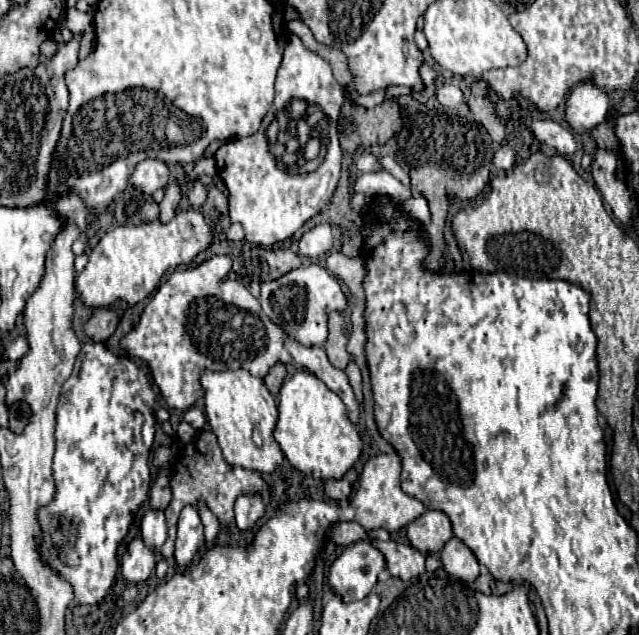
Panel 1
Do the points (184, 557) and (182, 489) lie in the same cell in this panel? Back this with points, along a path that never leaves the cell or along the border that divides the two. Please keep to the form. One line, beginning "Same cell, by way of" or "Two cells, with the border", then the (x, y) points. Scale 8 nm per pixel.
Two cells, with the border (173, 562), (174, 544), (176, 541), (177, 525), (181, 511), (188, 504), (193, 504), (197, 506)

